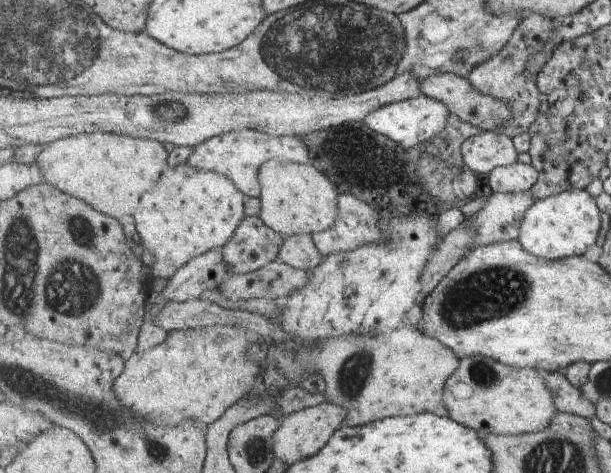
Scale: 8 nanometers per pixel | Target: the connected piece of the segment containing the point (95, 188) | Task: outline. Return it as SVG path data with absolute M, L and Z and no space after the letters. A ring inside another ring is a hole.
M95 131L52 142L38 156L37 166L42 168L45 182L88 202L103 214L125 218L135 214L141 196L153 190L153 186L159 182L169 165L169 158L170 153L160 140L115 131Z

